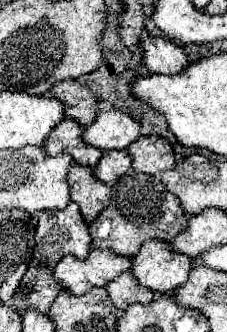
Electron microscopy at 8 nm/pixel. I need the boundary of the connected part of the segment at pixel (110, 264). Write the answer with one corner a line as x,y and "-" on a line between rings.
90,250
84,260
64,256
54,268
54,276
66,290
80,296
94,286
106,286
112,278
126,272
128,266
132,266
128,256
116,256
110,250

